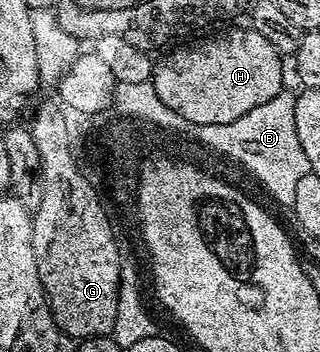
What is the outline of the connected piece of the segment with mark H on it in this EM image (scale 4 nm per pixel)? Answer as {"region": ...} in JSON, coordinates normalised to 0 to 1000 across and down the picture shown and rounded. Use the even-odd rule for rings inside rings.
{"region":[[[784,77],[766,82],[716,82],[706,94],[691,94],[681,105],[653,105],[644,116],[616,116],[606,128],[578,128],[569,139],[553,139],[516,176],[494,182],[478,199],[472,222],[475,261],[497,281],[509,281],[509,293],[522,304],[534,304],[534,315],[547,315],[594,358],[622,355],[681,355],[684,349],[722,349],[734,338],[747,338],[747,327],[772,327],[772,315],[784,315],[797,304],[809,304],[822,293],[834,293],[834,281],[856,276],[863,264],[881,261],[878,241],[878,173],[881,153],[859,145],[859,134],[847,134],[847,122],[834,122],[834,111],[822,111],[822,99],[809,99]]]}

